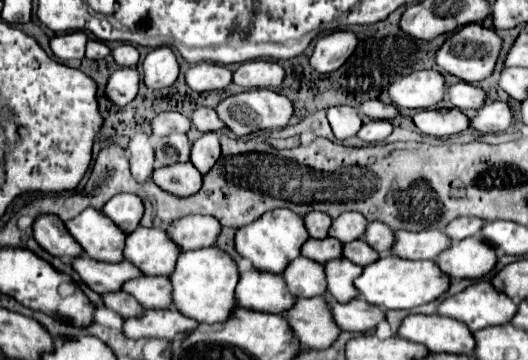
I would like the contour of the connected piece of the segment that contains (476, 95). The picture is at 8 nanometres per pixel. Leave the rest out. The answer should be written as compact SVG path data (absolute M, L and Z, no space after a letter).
M458 82L458 84L450 86L448 100L452 106L456 106L460 110L480 110L486 102L486 92L474 84Z

